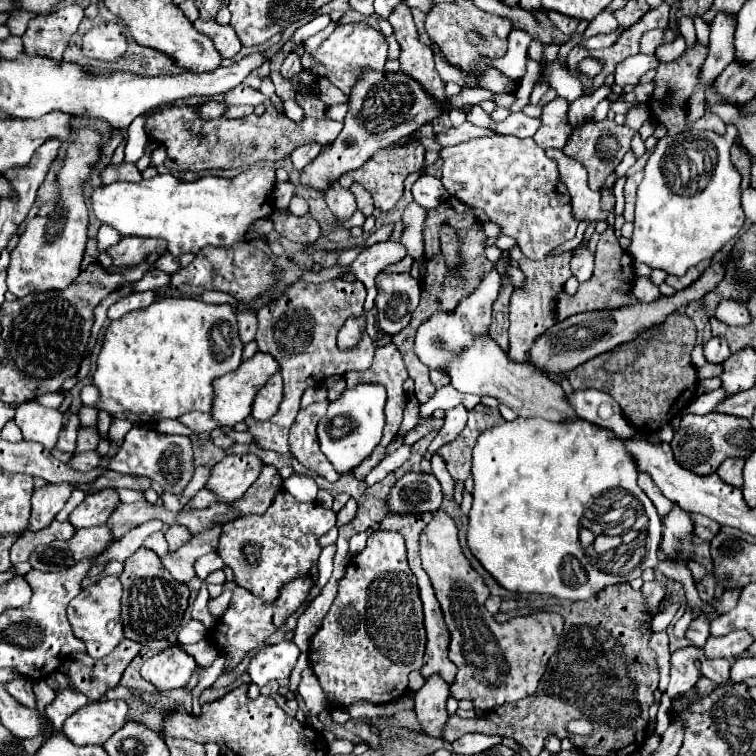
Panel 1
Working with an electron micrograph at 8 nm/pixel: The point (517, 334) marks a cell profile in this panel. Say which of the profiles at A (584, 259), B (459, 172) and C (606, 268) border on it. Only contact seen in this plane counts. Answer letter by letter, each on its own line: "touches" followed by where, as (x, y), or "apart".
A: touches (570, 264)
B: touches (531, 257)
C: touches (556, 306)

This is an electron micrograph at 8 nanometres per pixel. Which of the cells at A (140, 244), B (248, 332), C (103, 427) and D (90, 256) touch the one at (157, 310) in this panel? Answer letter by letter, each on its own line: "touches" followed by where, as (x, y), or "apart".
A: apart
B: touches (237, 331)
C: touches (107, 413)
D: apart

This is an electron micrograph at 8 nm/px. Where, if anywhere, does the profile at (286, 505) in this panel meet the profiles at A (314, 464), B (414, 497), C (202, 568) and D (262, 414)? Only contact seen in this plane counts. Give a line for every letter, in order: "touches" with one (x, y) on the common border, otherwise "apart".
A: apart
B: apart
C: touches (221, 558)
D: apart

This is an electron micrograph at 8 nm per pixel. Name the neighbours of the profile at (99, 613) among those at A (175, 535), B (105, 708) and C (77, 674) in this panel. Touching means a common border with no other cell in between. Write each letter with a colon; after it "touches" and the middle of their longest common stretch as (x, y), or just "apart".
A: apart
B: apart
C: touches (104, 656)

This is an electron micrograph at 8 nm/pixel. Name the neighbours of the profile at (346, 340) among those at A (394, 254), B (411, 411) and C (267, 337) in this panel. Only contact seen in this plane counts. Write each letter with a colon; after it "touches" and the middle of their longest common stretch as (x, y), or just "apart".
A: touches (365, 320)
B: apart
C: touches (341, 328)

